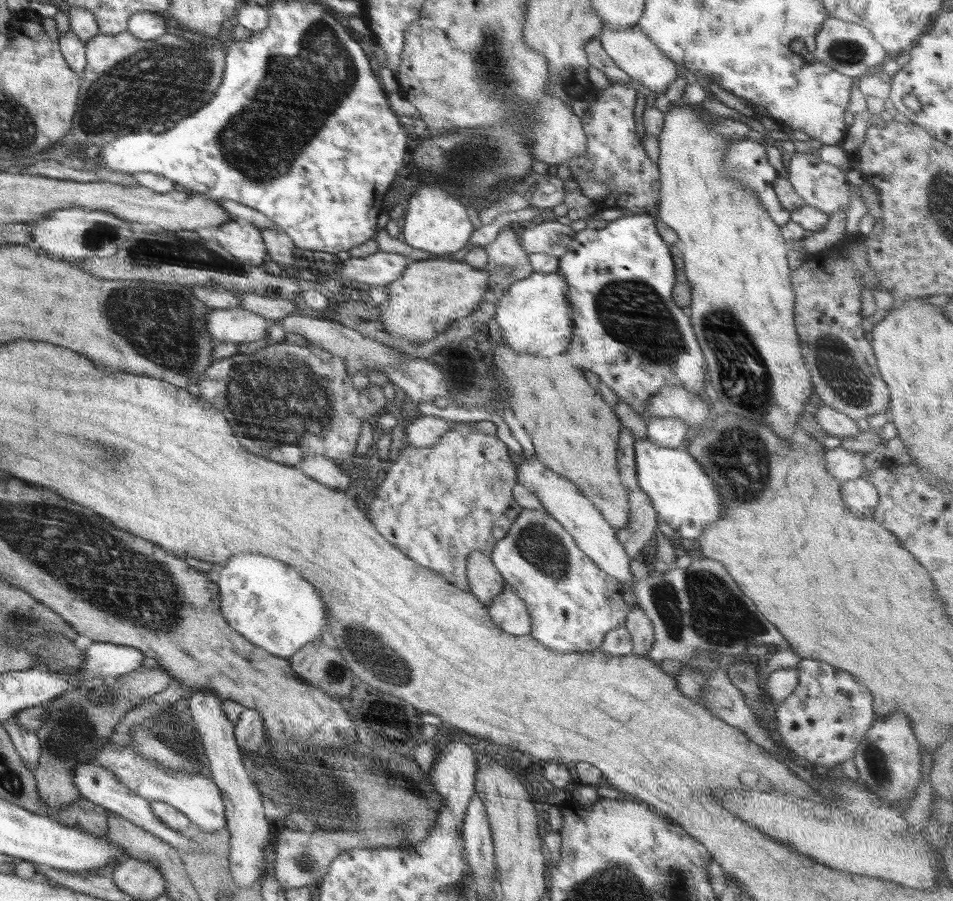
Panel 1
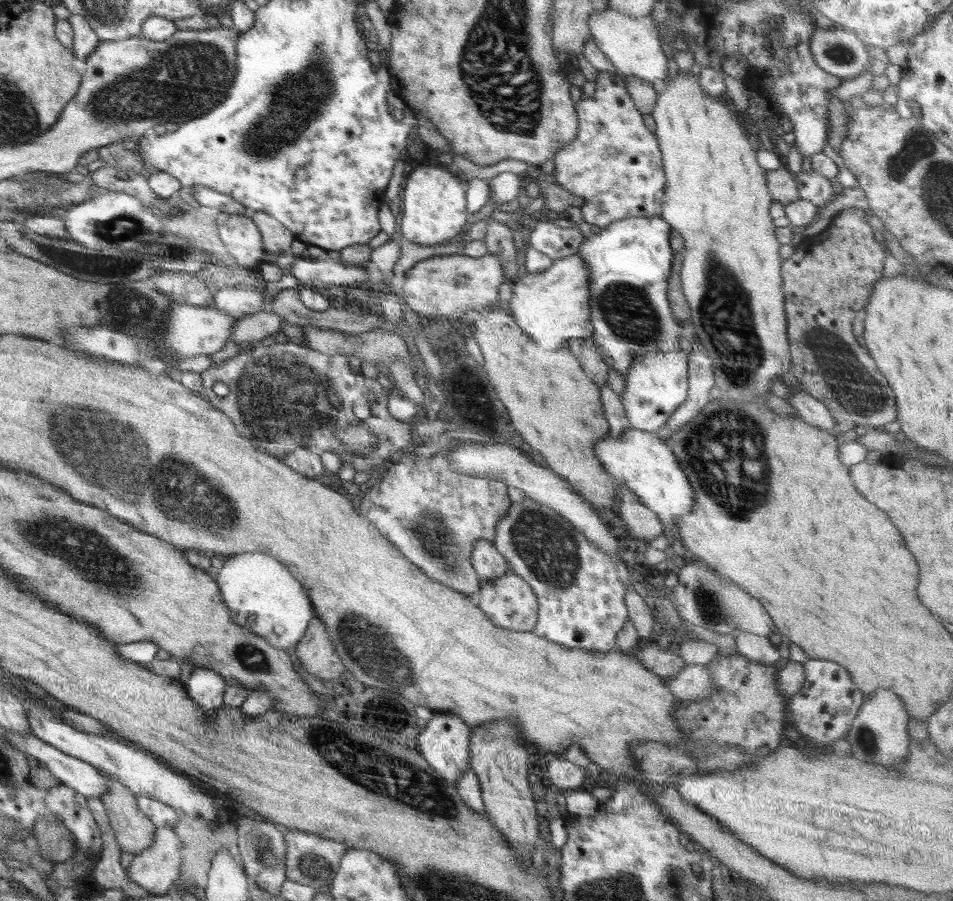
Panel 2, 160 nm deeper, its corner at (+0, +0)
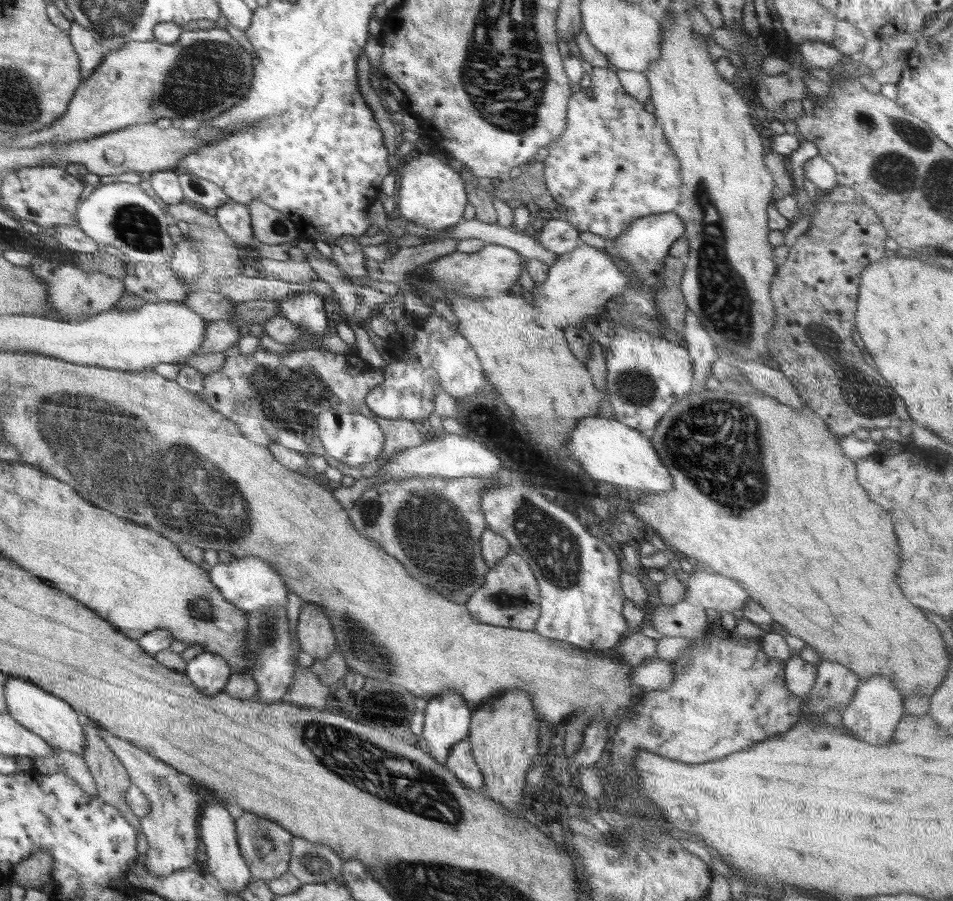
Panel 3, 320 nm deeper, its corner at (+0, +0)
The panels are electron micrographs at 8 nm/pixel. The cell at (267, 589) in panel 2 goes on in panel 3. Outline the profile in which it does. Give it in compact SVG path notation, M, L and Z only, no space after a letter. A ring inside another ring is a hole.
M248 556L248 558L235 557L230 562L219 562L211 566L207 573L219 593L228 602L242 609L244 613L256 609L269 610L272 607L286 609L288 586L284 584L283 578L265 560L260 560L260 558L254 556Z

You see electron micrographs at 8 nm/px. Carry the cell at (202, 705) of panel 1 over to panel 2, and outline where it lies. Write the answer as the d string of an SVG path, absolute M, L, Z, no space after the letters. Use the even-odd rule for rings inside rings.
M195 668L184 685L190 698L193 698L207 715L218 712L223 705L224 691L228 687L218 671L205 668Z

